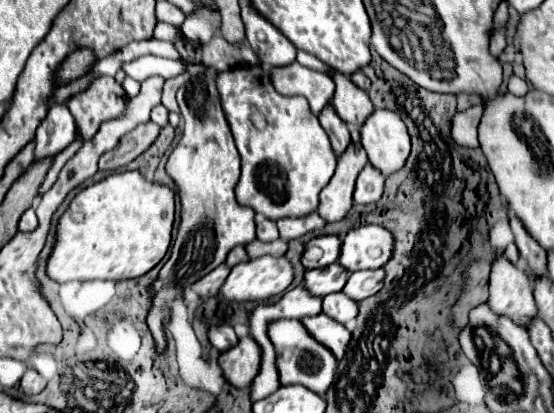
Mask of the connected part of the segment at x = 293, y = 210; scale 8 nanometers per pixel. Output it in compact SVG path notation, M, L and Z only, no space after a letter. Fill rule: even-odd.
M262 64L218 72L216 88L242 158L242 176L236 186L238 202L272 220L314 212L318 208L320 190L334 174L336 154L332 152L328 134L320 128L318 118L312 116L308 100L300 96L278 96L276 88L272 88L270 74ZM254 112L266 116L266 126L262 130L252 122Z

